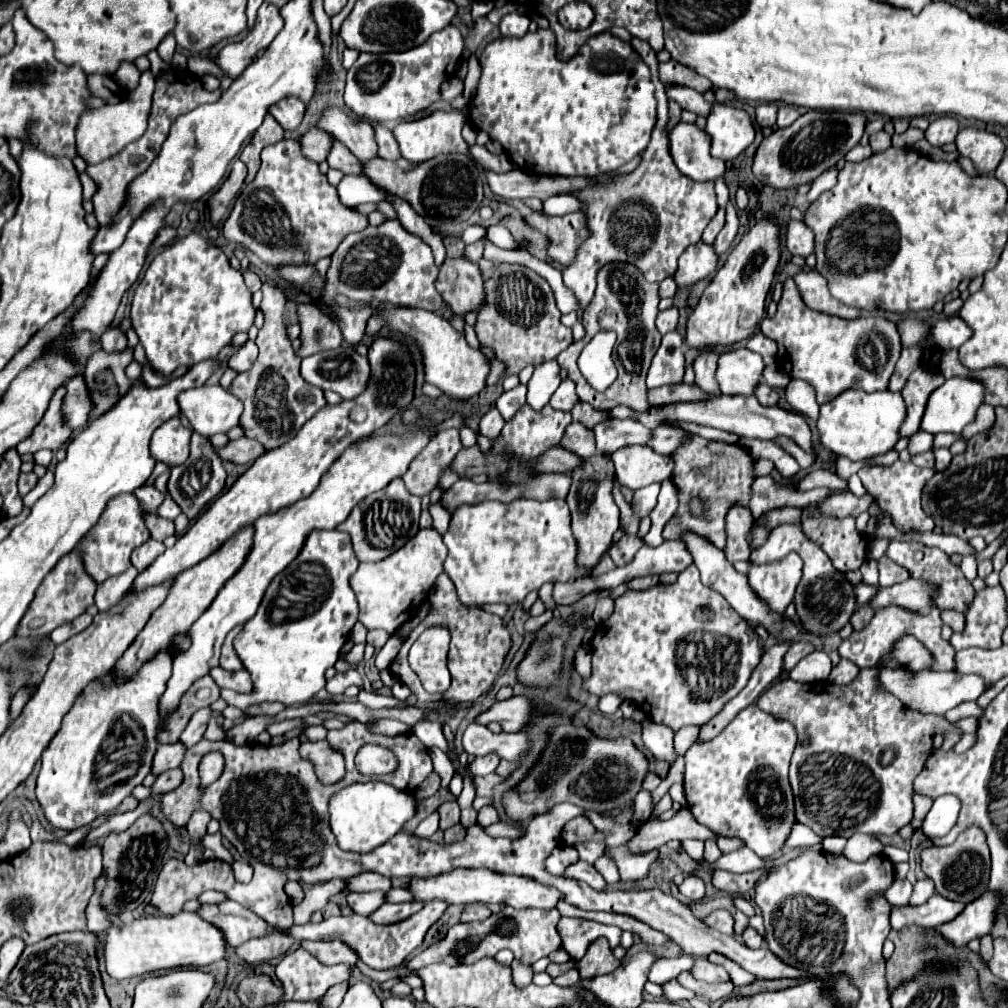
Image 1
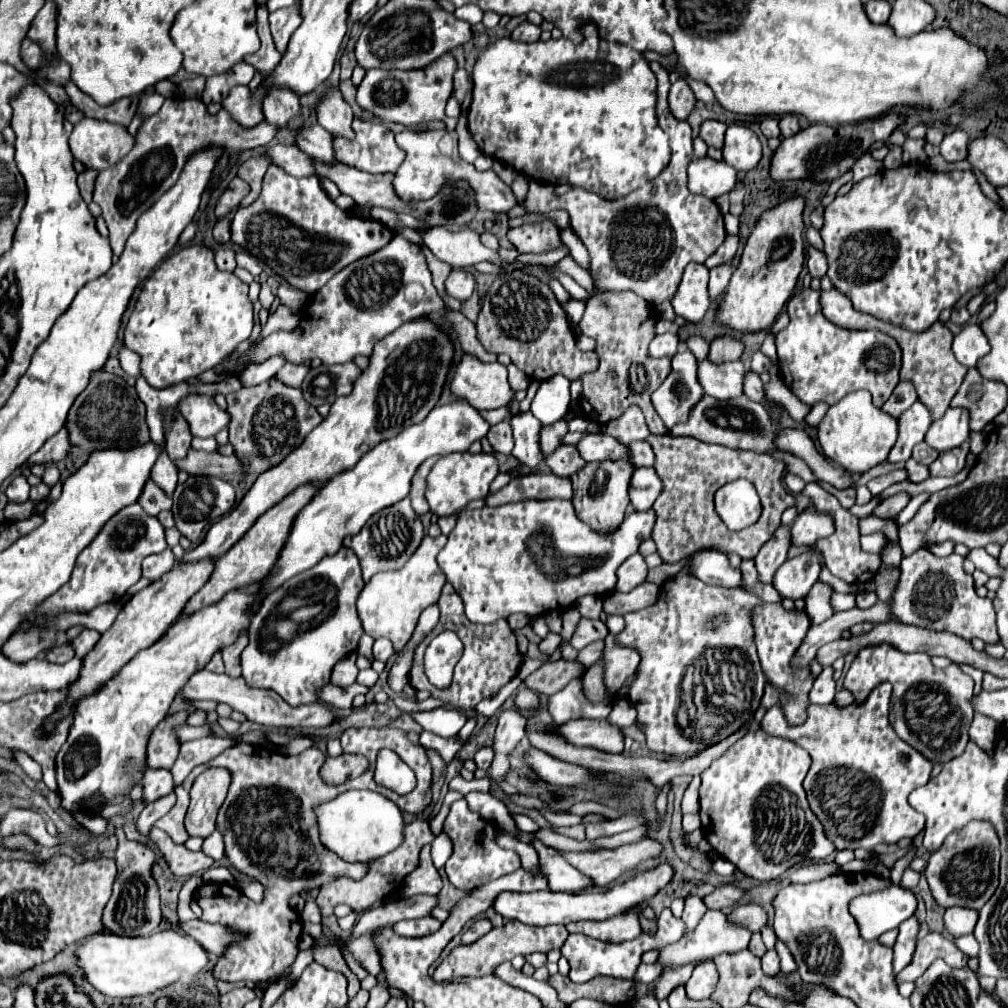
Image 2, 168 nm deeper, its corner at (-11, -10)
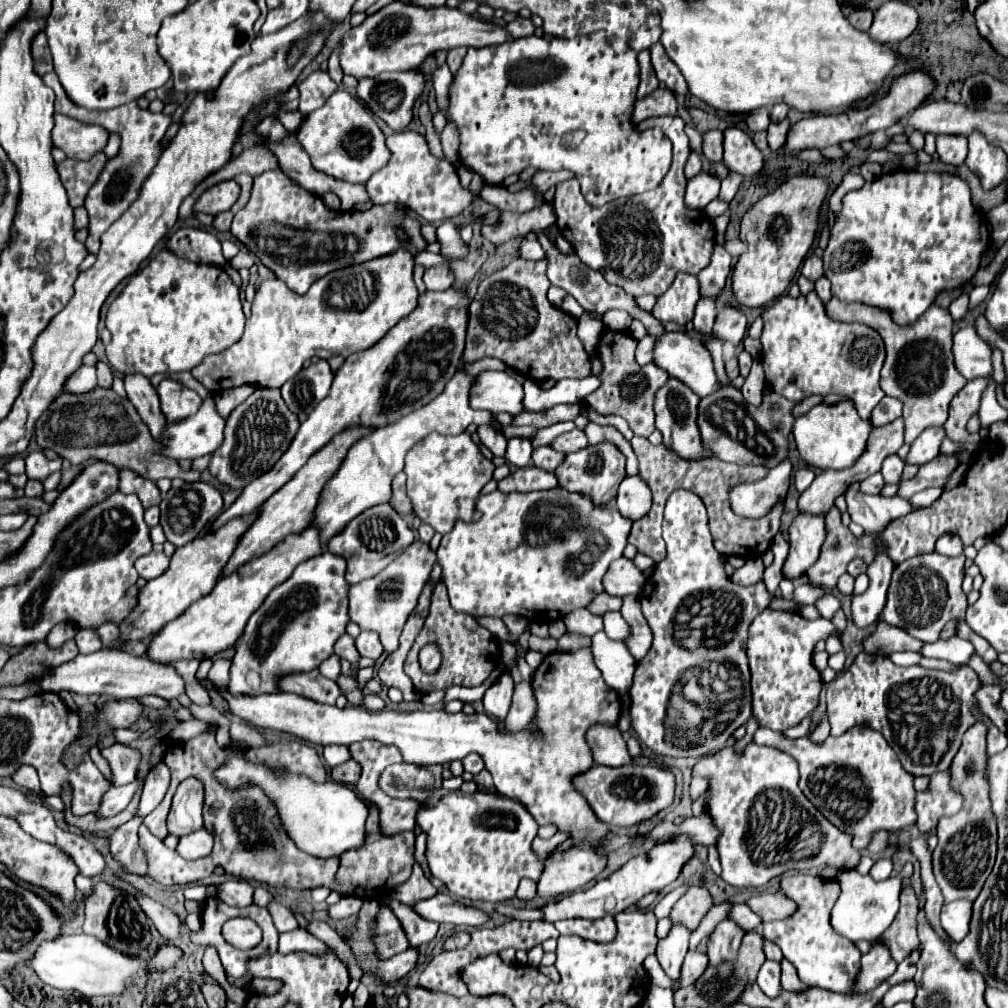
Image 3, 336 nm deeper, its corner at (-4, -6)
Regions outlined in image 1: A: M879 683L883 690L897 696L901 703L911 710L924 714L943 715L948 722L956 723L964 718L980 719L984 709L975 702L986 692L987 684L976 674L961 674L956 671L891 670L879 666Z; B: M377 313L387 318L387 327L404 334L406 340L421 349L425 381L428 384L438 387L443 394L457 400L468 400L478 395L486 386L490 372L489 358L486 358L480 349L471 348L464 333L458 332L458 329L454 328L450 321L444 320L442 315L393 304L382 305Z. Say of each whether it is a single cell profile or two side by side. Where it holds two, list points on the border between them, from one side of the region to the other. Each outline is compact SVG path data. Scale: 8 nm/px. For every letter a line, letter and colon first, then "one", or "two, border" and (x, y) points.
A: two, border (974, 701), (969, 700), (959, 703), (942, 714)
B: one

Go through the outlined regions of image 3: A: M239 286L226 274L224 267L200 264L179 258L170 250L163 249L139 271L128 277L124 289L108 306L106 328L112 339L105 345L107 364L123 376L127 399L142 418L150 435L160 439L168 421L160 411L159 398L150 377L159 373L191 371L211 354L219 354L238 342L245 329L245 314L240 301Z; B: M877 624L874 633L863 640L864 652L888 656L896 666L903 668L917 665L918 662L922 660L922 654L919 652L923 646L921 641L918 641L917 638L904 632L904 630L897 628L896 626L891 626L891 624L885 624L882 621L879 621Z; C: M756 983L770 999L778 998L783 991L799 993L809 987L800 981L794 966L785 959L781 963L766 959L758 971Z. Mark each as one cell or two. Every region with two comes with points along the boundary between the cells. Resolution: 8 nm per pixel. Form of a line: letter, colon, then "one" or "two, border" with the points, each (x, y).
A: two, border (122, 375), (136, 372), (142, 373), (148, 378)
B: two, border (918, 652), (904, 649), (893, 651), (888, 656)
C: two, border (781, 963), (780, 985), (783, 990)

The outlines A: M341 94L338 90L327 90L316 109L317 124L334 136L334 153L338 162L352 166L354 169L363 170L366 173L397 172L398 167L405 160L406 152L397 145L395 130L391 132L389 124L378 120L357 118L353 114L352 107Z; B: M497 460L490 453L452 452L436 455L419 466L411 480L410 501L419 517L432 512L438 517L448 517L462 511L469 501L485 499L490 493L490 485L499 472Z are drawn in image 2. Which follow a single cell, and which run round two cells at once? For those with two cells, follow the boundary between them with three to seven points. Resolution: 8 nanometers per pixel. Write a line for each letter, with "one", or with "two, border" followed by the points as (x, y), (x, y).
A: two, border (356, 117), (351, 125), (353, 131), (352, 138), (339, 134), (334, 137)
B: two, border (443, 456), (429, 469), (425, 479), (424, 495), (430, 510)

